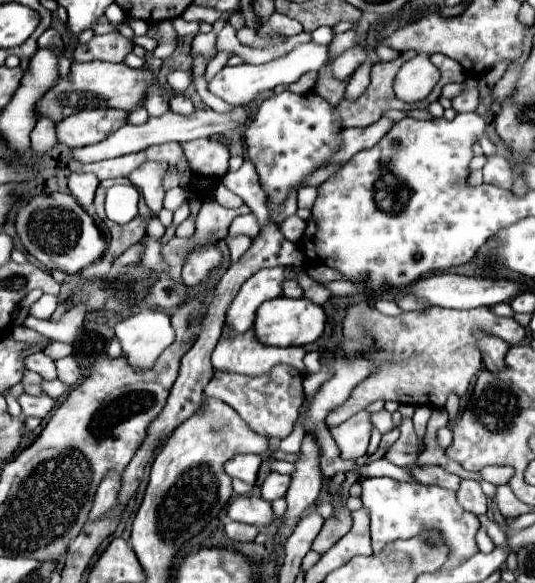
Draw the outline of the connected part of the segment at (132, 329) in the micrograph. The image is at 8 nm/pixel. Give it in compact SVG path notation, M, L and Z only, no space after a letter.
M143 309L115 325L123 353L139 369L147 369L175 341L169 315L159 309Z

